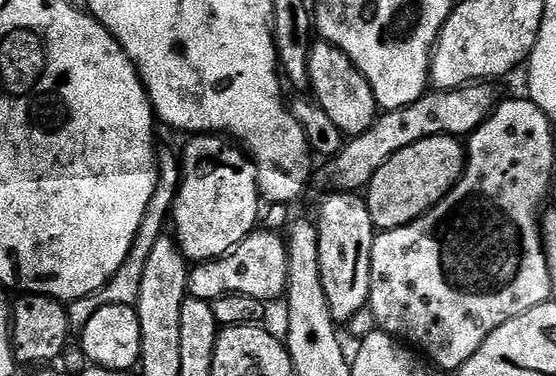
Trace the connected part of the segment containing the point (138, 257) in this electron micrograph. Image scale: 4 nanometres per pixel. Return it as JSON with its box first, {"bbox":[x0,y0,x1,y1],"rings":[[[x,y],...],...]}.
{"bbox":[67,147,181,332],"rings":[[[160,147],[156,151],[156,158],[159,164],[158,186],[149,205],[145,208],[144,219],[137,230],[133,240],[133,246],[130,248],[129,256],[121,268],[114,273],[113,279],[107,282],[98,292],[90,294],[89,297],[81,297],[77,301],[67,306],[67,318],[71,322],[72,331],[79,332],[95,315],[95,312],[105,305],[127,305],[134,307],[139,299],[141,288],[142,273],[145,272],[145,260],[149,260],[149,255],[153,252],[153,247],[157,240],[164,237],[165,224],[168,225],[169,215],[172,207],[175,205],[176,192],[179,190],[179,179],[181,177],[181,160],[178,153],[169,148]]]}

